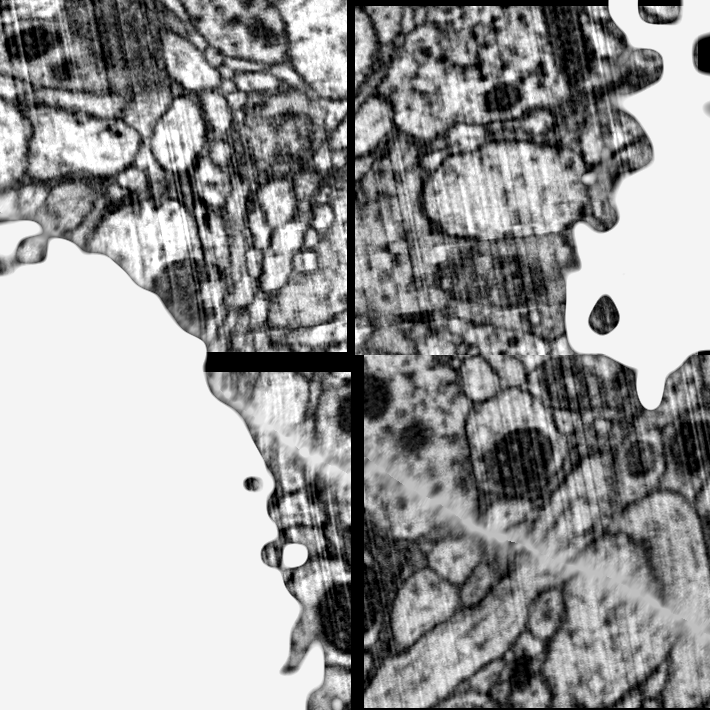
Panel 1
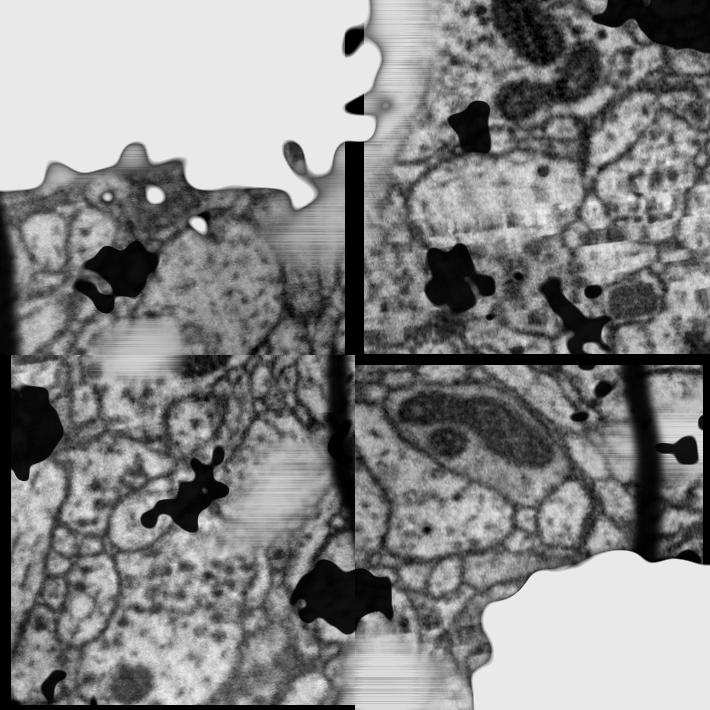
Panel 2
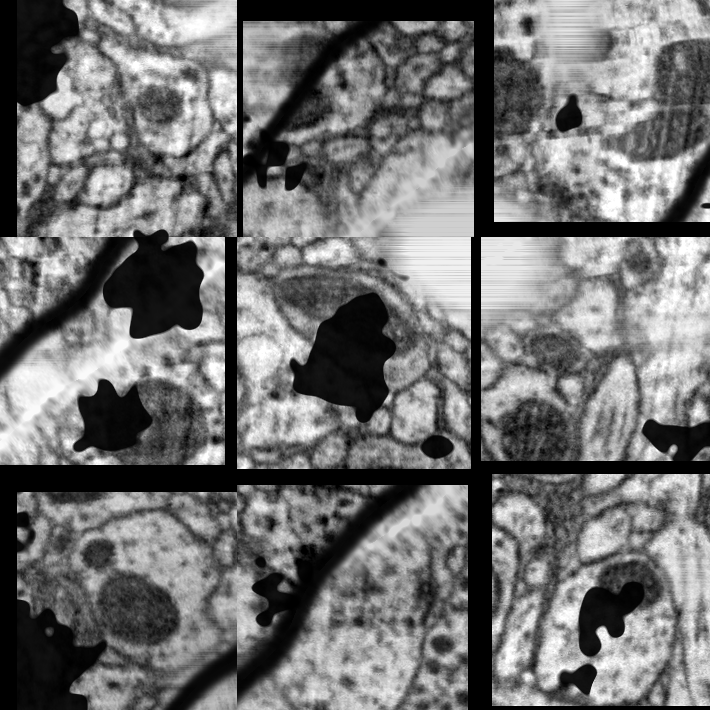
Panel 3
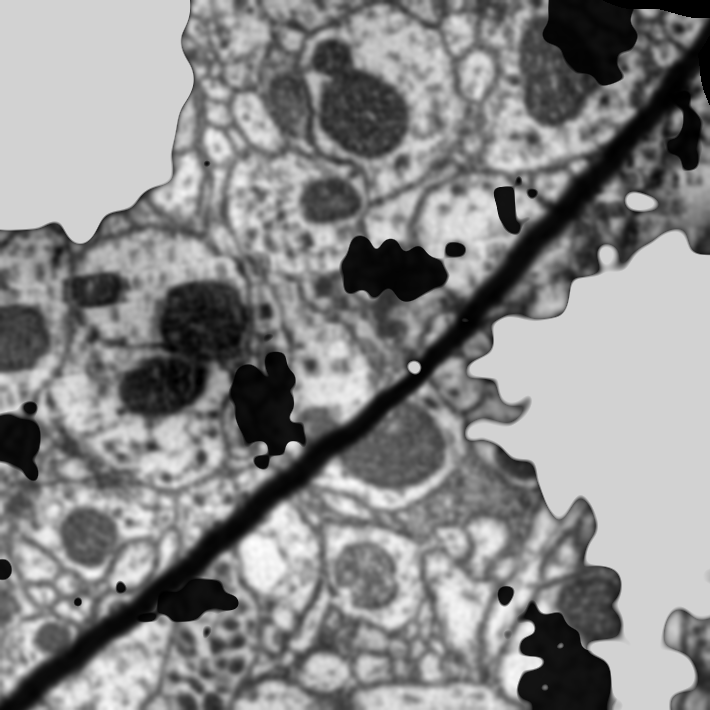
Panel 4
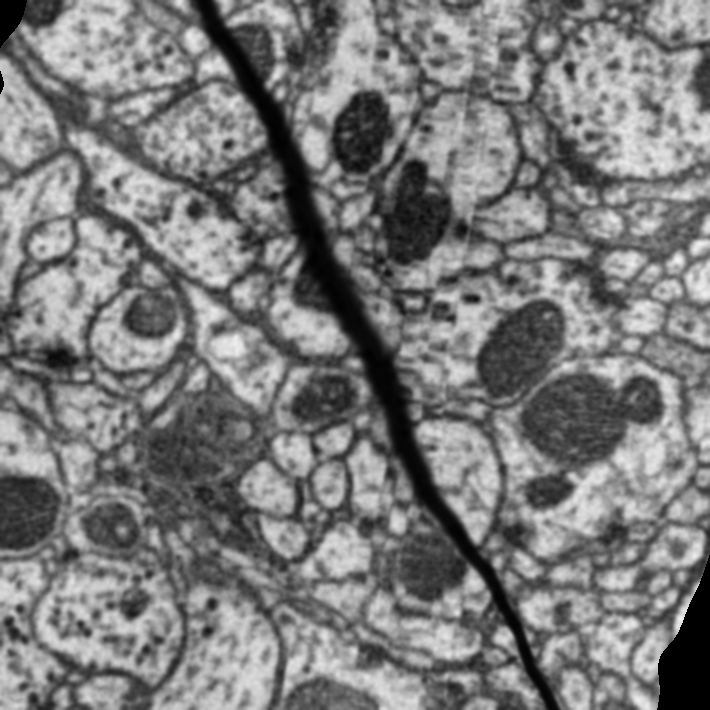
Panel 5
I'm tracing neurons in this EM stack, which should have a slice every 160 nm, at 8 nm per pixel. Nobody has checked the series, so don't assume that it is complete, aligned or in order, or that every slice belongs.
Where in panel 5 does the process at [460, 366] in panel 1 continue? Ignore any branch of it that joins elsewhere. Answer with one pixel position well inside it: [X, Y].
[292, 453]

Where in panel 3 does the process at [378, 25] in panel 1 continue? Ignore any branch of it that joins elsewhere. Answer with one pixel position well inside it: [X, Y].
[191, 511]

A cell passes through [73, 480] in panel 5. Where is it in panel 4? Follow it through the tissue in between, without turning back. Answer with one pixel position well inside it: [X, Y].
[564, 563]

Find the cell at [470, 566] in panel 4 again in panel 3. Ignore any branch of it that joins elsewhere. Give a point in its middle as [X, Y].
[519, 517]

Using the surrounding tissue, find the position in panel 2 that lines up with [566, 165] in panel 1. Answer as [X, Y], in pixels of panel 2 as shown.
[577, 165]

